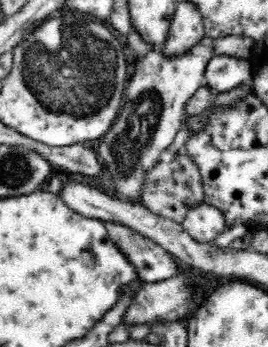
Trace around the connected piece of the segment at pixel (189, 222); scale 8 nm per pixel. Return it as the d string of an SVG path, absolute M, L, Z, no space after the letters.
M205 202L197 208L189 209L181 223L189 236L201 244L213 241L229 228L225 222L225 214L219 208Z

